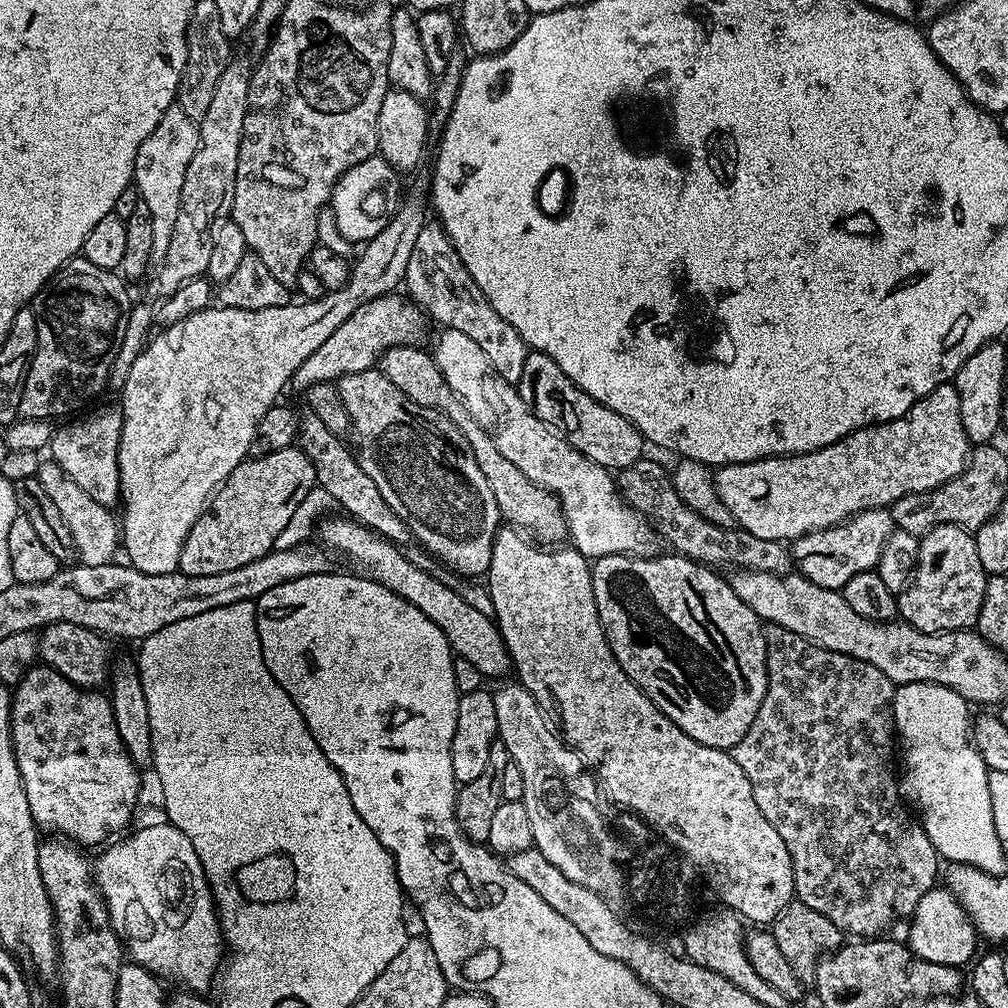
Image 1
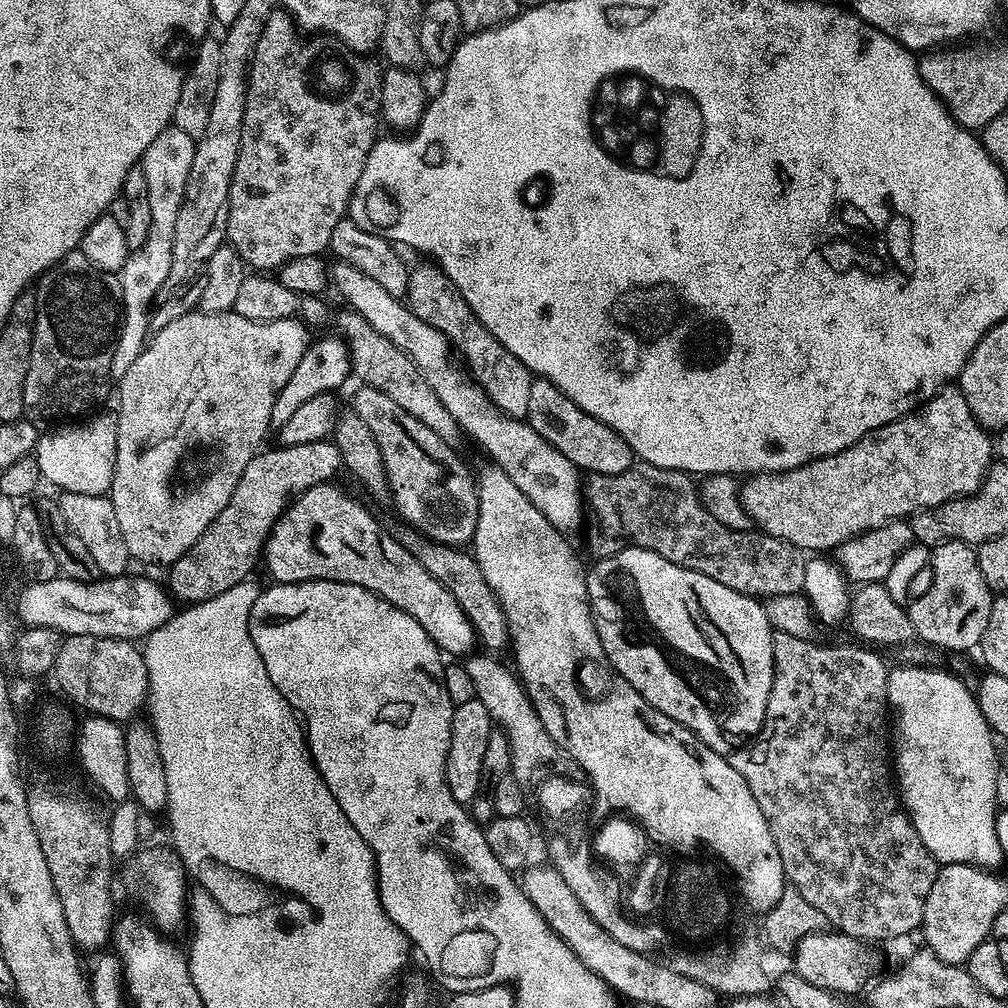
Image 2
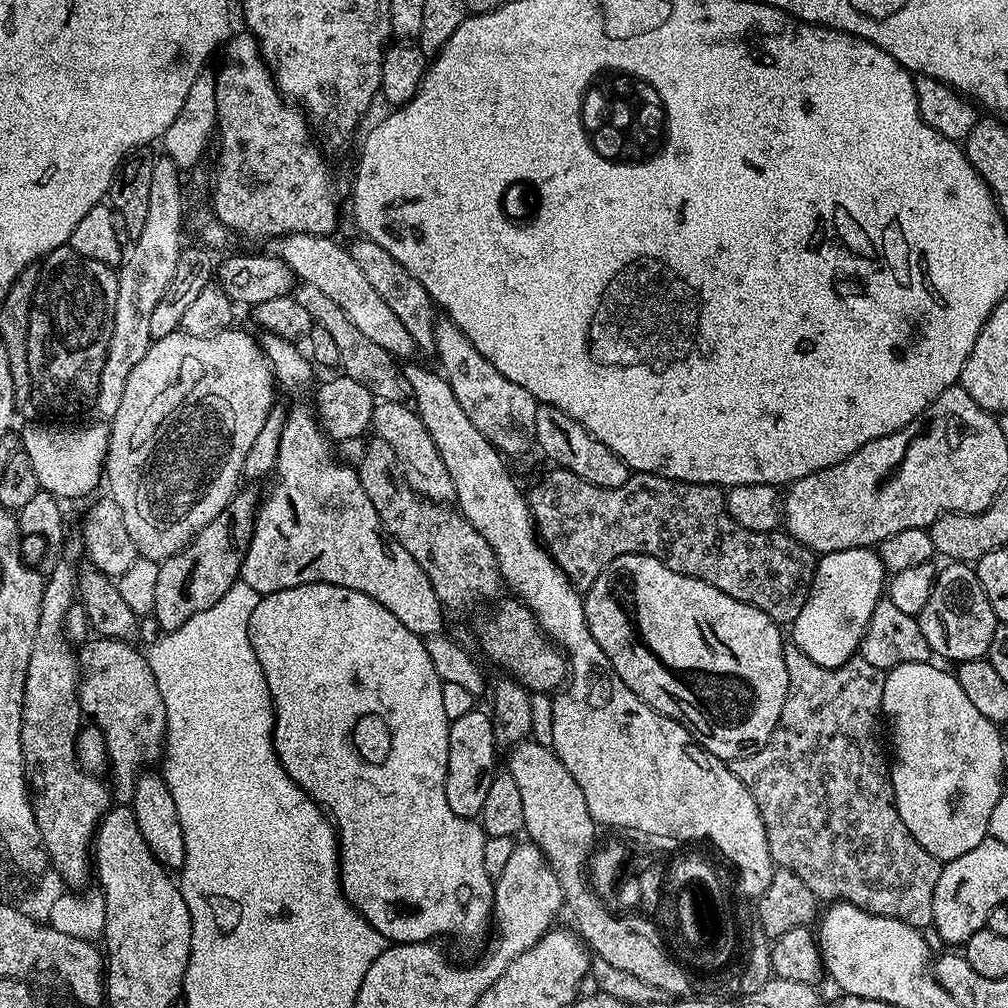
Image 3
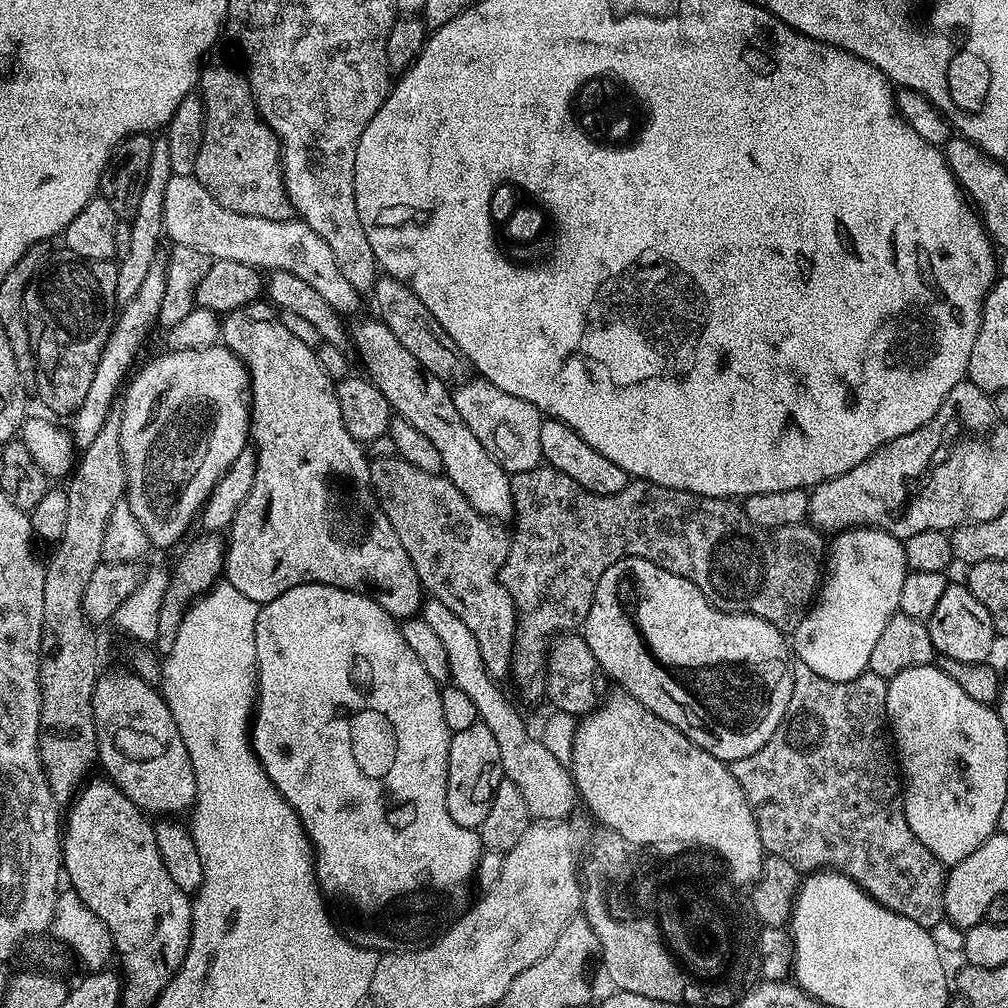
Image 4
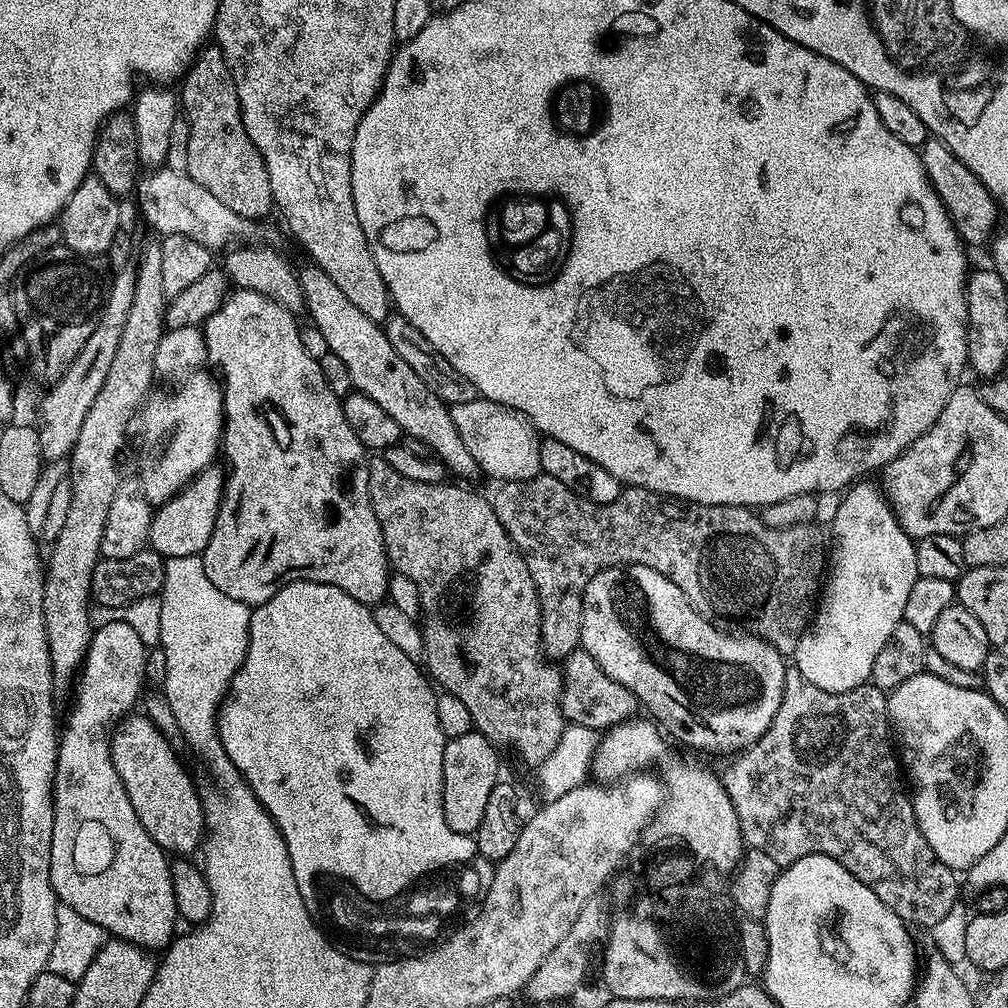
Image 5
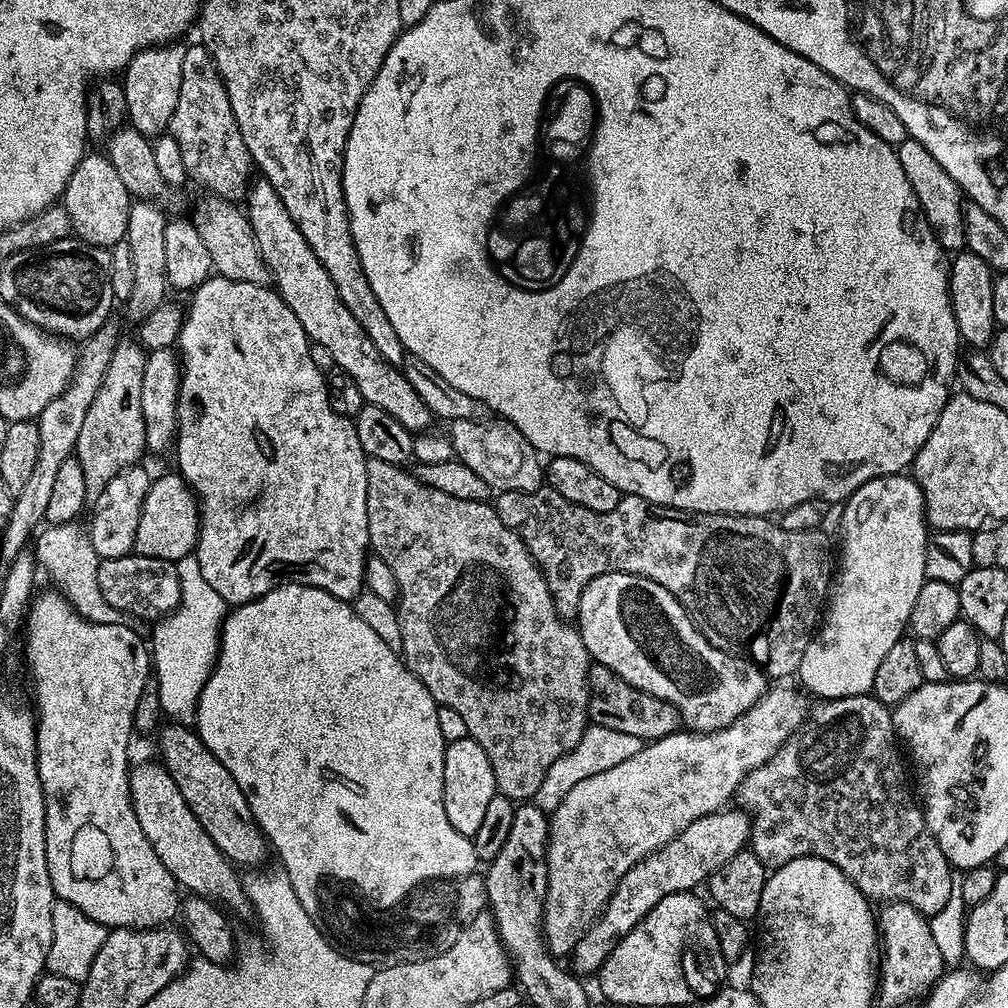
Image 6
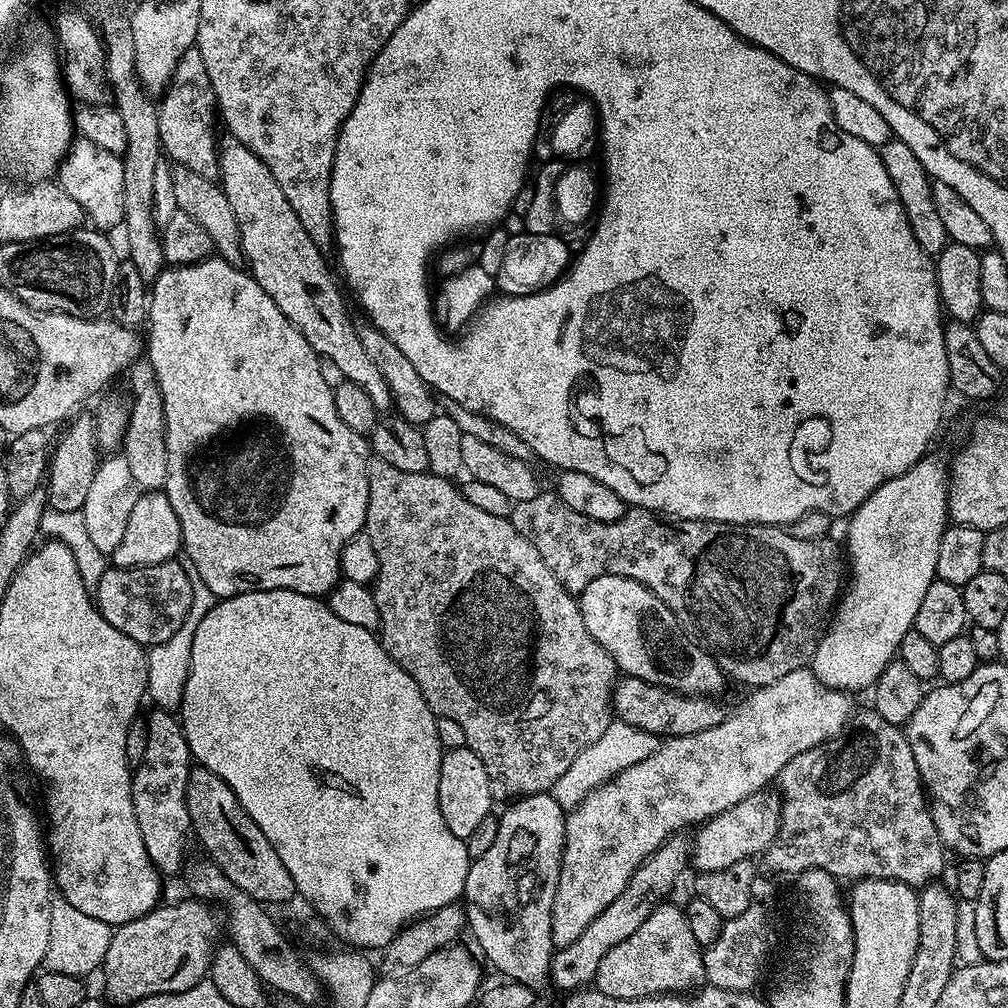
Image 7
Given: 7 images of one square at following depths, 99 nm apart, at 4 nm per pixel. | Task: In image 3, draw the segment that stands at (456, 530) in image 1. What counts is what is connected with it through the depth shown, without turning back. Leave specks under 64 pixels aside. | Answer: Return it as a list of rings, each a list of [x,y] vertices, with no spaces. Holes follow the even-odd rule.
[[[380,400],[374,406],[372,428],[375,435],[390,442],[390,450],[398,458],[403,469],[404,480],[420,496],[437,502],[452,502],[456,498],[456,487],[450,470],[446,470],[446,462],[442,462],[442,454],[434,444],[434,438],[426,430],[422,418],[411,407],[408,408],[400,400]]]

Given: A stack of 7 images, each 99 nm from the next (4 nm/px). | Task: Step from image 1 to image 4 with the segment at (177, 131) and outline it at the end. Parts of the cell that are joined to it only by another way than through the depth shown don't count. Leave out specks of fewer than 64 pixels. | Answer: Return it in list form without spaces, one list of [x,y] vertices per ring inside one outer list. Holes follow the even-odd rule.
[[[155,259],[134,298],[124,302],[119,309],[118,317],[112,327],[112,333],[108,336],[108,341],[105,342],[102,354],[96,363],[94,378],[90,382],[90,391],[86,393],[86,398],[82,398],[82,406],[78,406],[78,410],[71,413],[70,416],[70,421],[72,420],[70,435],[73,445],[77,449],[83,450],[86,446],[90,446],[90,442],[94,442],[98,430],[102,430],[106,418],[113,415],[112,403],[115,400],[117,403],[118,397],[133,371],[132,363],[136,360],[136,354],[144,342],[146,332],[151,324],[154,324],[160,317],[162,298],[166,291],[164,265],[165,261],[163,259]]]

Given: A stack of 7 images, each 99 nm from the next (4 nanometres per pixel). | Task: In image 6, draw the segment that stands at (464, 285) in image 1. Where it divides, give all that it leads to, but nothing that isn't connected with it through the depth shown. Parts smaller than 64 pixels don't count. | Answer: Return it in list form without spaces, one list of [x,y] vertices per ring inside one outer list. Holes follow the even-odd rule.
[[[462,418],[451,421],[447,428],[446,435],[452,441],[455,459],[474,470],[497,493],[537,492],[545,483],[546,468],[541,457],[532,443],[509,421],[503,418]]]

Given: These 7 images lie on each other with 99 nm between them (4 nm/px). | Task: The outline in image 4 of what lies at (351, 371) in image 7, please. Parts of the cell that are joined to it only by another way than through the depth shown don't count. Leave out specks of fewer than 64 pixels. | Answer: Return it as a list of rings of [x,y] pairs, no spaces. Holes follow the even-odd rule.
[[[379,318],[364,320],[361,324],[356,324],[350,328],[350,344],[356,347],[356,352],[360,355],[361,362],[364,363],[365,370],[363,369],[363,371],[366,373],[367,379],[371,380],[373,386],[378,390],[382,390],[382,394],[388,405],[392,407],[393,413],[399,419],[410,422],[410,426],[414,426],[414,430],[418,430],[418,434],[426,434],[426,438],[430,438],[434,450],[438,450],[443,475],[447,476],[449,482],[464,495],[466,502],[483,516],[489,518],[500,518],[496,516],[511,517],[512,491],[510,490],[509,473],[504,471],[503,466],[484,449],[482,442],[478,442],[478,438],[474,438],[474,434],[470,434],[468,427],[460,420],[458,410],[454,410],[449,385],[443,379],[425,372],[423,366],[402,346],[402,343],[394,338],[394,334],[387,329]]]

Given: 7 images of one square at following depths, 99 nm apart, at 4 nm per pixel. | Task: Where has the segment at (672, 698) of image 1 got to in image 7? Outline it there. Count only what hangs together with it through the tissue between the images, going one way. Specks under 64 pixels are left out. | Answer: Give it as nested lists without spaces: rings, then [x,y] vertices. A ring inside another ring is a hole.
[[[609,574],[594,578],[586,590],[579,593],[580,613],[586,622],[586,630],[614,658],[617,669],[623,675],[642,678],[651,684],[681,692],[687,696],[719,697],[726,677],[716,659],[705,652],[695,640],[689,638],[674,618],[672,611],[649,588],[642,586],[631,575]]]

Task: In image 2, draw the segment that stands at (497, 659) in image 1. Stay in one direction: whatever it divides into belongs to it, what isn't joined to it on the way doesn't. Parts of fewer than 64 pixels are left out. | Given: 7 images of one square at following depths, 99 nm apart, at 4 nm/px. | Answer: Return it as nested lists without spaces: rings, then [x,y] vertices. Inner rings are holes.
[[[336,482],[319,484],[310,490],[306,490],[293,504],[289,504],[285,512],[278,518],[278,522],[272,527],[268,540],[264,544],[262,553],[263,567],[268,567],[271,578],[278,584],[297,584],[303,580],[333,580],[334,582],[346,582],[354,586],[362,586],[374,594],[378,594],[390,606],[398,606],[398,610],[406,610],[426,634],[435,642],[441,653],[452,655],[452,658],[464,658],[477,647],[476,631],[470,626],[470,618],[454,602],[454,594],[438,578],[434,578],[402,546],[392,537],[391,531],[380,529],[378,521],[372,517],[372,512],[364,504],[359,504],[352,496],[347,496]]]

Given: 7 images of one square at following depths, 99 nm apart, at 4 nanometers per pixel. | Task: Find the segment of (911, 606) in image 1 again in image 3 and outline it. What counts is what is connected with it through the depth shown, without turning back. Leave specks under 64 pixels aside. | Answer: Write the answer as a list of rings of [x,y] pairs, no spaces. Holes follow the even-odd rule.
[[[948,562],[943,566],[936,573],[936,584],[918,617],[922,638],[926,638],[937,657],[945,656],[953,662],[987,657],[998,621],[982,582],[978,582],[976,569],[968,562]]]

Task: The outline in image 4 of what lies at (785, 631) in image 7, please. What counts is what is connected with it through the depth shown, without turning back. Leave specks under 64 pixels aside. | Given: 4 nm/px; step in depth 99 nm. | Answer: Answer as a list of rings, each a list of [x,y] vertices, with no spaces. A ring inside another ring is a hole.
[[[547,466],[511,473],[510,490],[512,532],[510,528],[508,553],[500,567],[500,585],[510,594],[518,613],[508,676],[520,695],[521,705],[536,704],[545,699],[544,673],[550,641],[575,629],[578,622],[587,618],[596,584],[602,574],[624,556],[641,556],[694,582],[718,610],[757,616],[781,630],[791,629],[800,621],[813,603],[822,580],[826,540],[811,523],[759,528],[746,518],[743,507],[731,499],[695,496],[638,479],[618,490],[618,494],[599,496],[578,486],[574,478],[566,478],[566,474]]]

